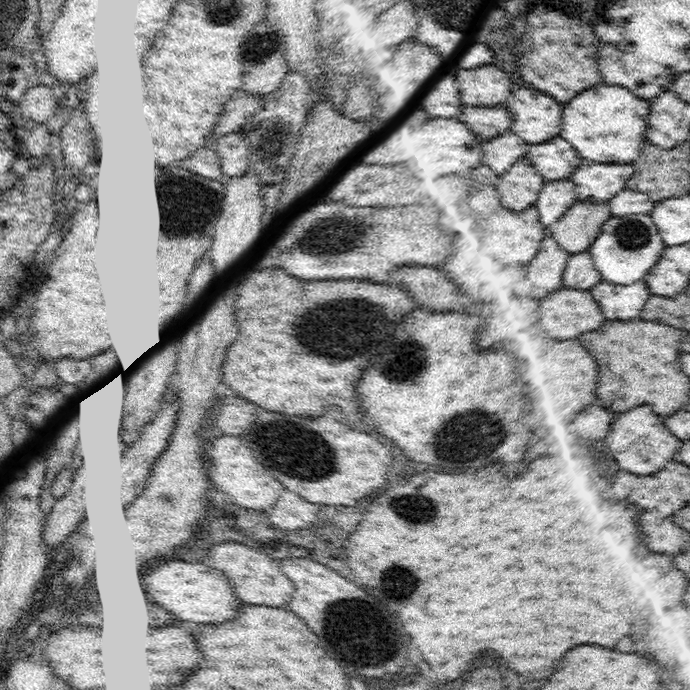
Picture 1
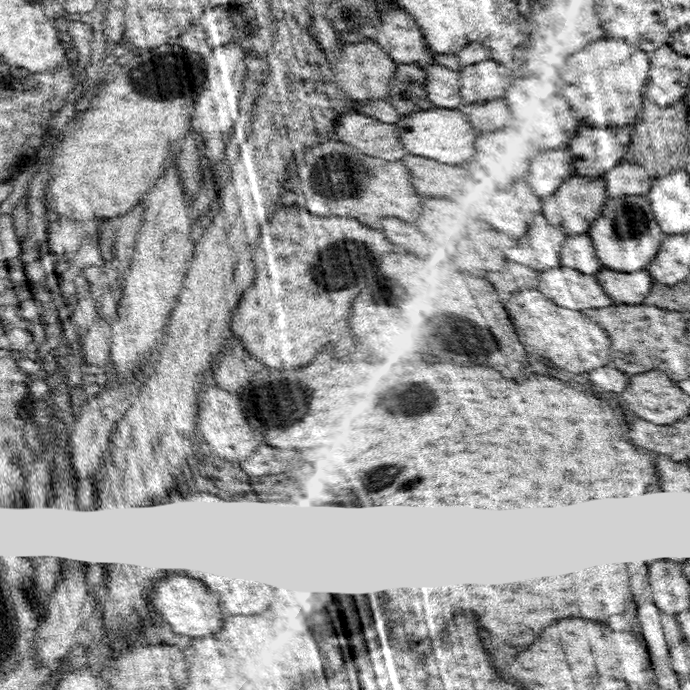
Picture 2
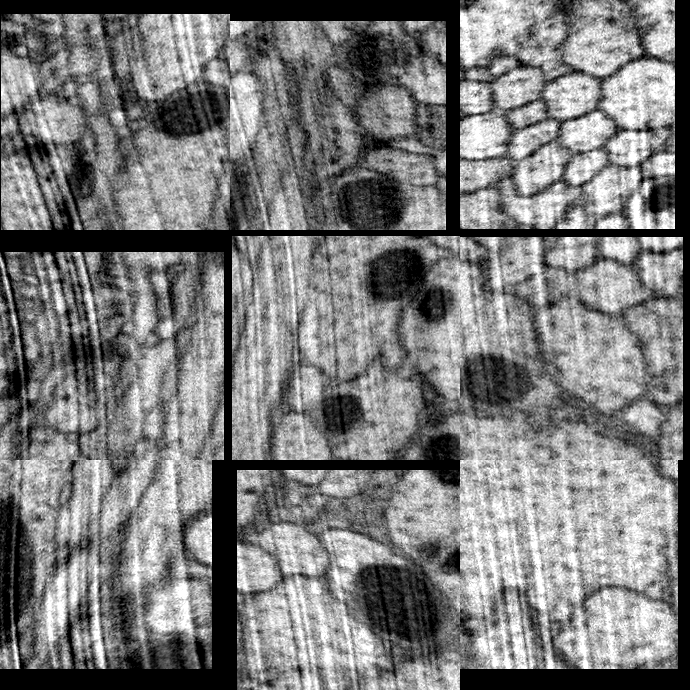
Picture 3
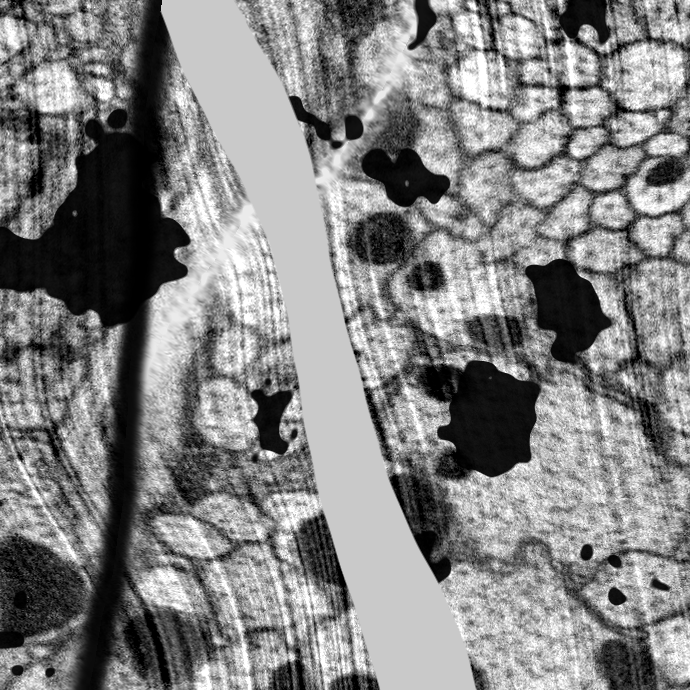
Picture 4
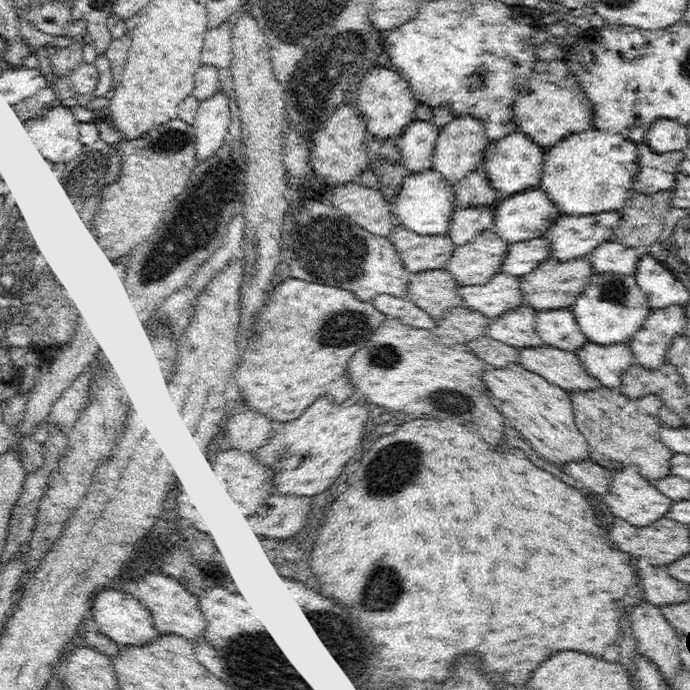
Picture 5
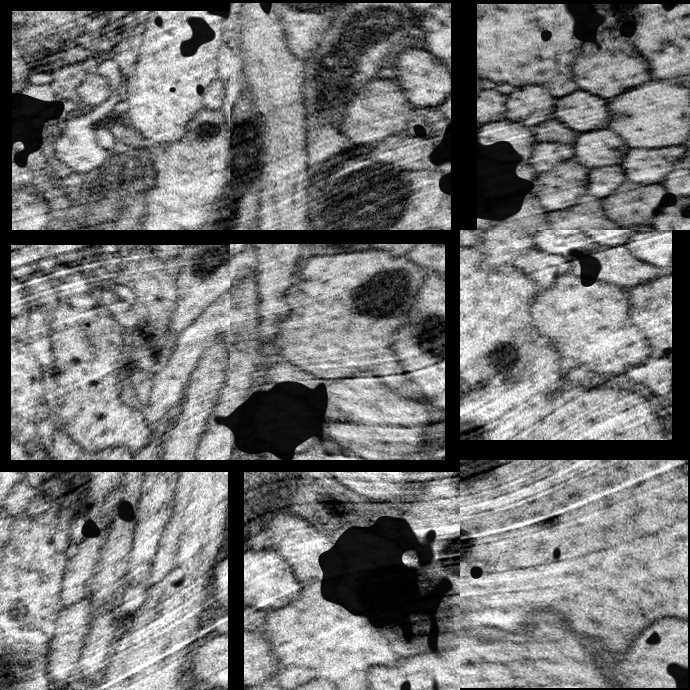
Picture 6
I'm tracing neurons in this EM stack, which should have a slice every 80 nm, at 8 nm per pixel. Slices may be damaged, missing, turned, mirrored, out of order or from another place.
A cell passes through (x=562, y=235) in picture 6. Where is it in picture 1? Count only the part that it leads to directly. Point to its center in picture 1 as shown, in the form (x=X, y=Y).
(x=545, y=275)

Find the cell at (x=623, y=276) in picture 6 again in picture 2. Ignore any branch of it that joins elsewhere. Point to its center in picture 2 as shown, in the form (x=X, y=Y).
(x=575, y=290)

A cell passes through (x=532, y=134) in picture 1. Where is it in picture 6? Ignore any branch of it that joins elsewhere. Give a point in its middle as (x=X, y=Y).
(x=586, y=113)

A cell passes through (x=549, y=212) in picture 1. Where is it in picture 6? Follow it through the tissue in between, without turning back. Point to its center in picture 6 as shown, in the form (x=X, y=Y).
(x=605, y=180)

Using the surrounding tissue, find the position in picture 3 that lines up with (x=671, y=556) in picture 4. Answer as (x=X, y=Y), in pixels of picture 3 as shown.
(x=650, y=594)

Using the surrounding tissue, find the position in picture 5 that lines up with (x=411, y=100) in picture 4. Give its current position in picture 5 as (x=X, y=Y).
(x=354, y=226)

